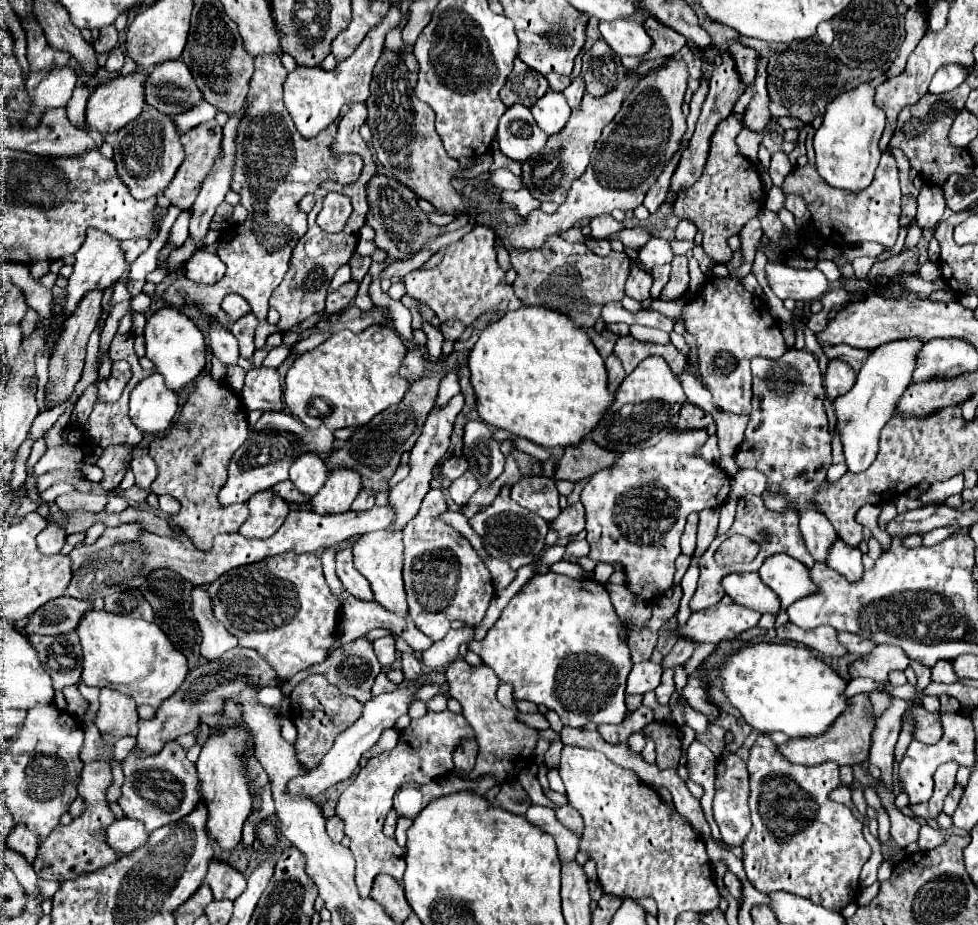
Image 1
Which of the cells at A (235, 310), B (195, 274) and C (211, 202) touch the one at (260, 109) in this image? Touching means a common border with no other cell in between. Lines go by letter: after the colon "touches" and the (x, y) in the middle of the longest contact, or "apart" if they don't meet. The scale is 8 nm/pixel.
A: touches (239, 295)
B: touches (216, 281)
C: touches (236, 148)

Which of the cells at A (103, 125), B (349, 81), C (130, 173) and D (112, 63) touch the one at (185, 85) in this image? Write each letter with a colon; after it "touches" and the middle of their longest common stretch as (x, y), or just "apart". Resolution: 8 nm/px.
A: touches (143, 89)
B: apart
C: touches (158, 110)
D: apart

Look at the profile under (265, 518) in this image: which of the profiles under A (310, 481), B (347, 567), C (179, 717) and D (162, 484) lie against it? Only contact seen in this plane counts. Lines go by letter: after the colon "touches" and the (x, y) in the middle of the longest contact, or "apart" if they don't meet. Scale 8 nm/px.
A: apart
B: apart
C: apart
D: touches (247, 516)

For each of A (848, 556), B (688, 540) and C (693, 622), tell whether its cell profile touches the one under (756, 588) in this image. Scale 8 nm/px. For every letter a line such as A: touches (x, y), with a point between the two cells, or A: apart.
A: apart
B: apart
C: touches (747, 607)

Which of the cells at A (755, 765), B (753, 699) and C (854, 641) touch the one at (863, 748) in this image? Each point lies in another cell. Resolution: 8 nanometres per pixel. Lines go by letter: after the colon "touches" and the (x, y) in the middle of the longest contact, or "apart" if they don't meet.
A: touches (803, 764)
B: touches (833, 722)
C: apart

